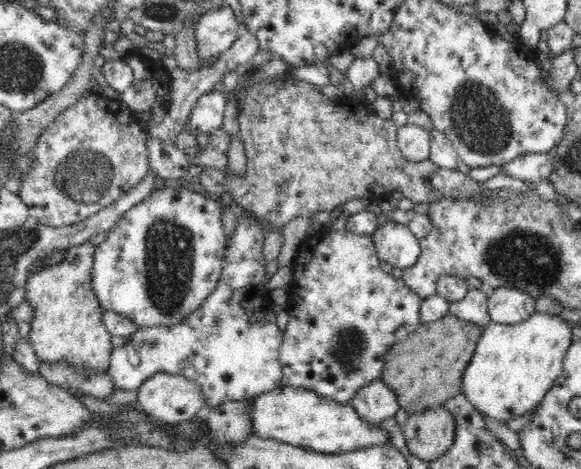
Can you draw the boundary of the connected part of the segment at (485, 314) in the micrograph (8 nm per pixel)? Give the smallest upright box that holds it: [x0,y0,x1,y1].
[448,288,490,327]

